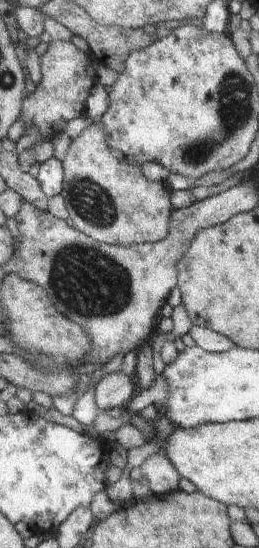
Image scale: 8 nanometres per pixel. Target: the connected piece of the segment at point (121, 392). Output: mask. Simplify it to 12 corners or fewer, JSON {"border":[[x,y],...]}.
{"border":[[121,371],[98,382],[95,401],[101,411],[125,407],[136,379]]}

